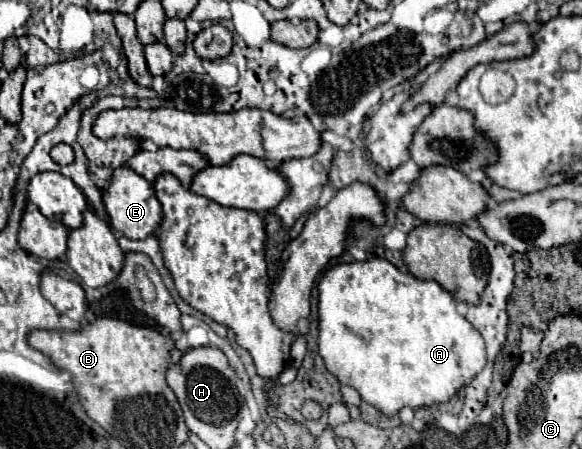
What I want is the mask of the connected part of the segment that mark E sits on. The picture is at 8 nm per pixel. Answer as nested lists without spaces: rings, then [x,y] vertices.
[[[128,166],[116,168],[116,172],[112,174],[112,180],[110,180],[108,188],[104,188],[102,196],[104,196],[104,208],[110,216],[112,228],[122,232],[126,238],[130,238],[130,240],[146,238],[148,234],[156,232],[156,228],[160,226],[162,208],[160,208],[158,198],[152,192],[150,182],[144,180],[142,176],[138,176],[136,172],[132,172]]]

